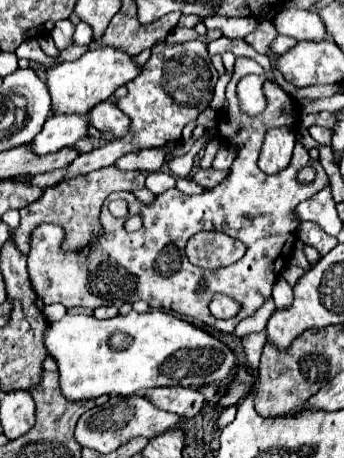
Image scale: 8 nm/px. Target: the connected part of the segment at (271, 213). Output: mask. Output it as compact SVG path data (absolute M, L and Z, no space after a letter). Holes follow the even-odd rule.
M236 58L234 76L226 86L226 110L220 114L218 136L250 136L238 144L236 158L230 166L230 174L212 190L206 190L200 196L188 196L180 190L172 188L160 196L156 196L152 206L144 206L130 192L114 192L108 196L102 206L100 222L104 226L104 234L86 250L88 254L64 254L60 244L64 240L64 230L58 224L40 224L31 234L30 251L27 255L27 268L34 292L44 300L44 304L60 302L66 308L84 306L122 306L126 302L134 304L136 300L144 300L150 308L164 312L180 312L190 318L196 318L218 332L232 332L240 320L252 316L268 298L272 298L272 286L284 266L290 260L292 246L296 242L296 226L292 218L292 208L307 200L322 186L326 186L326 172L320 166L319 159L308 156L308 150L302 142L296 140L292 162L280 174L264 174L258 164L260 144L264 140L266 130L280 126L294 126L298 122L300 108L292 96L288 96L280 84L266 80L264 94L268 98L268 108L258 118L250 118L240 112L236 98L236 82L246 74L264 76L264 68L250 58ZM304 166L312 166L316 170L316 178L309 185L298 182L298 172ZM114 198L122 198L128 204L128 212L140 214L144 220L142 230L126 232L126 218L114 218L108 212L108 202ZM198 230L218 230L238 238L246 246L244 258L220 270L204 270L200 266L192 266L188 256L184 254L184 246L192 234ZM168 246L168 258L158 258L160 252ZM206 280L206 290L196 294L198 282ZM214 294L226 294L240 304L240 312L234 318L220 320L210 314L210 300Z

